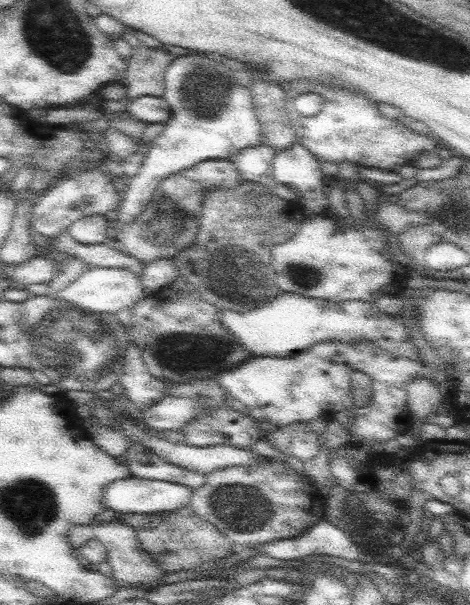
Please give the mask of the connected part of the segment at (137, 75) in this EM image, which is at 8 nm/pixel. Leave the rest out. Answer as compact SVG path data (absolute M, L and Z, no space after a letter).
M125 28L122 38L132 46L123 84L127 99L141 96L162 97L165 92L165 75L174 61L165 48L151 48L139 41L132 28Z

